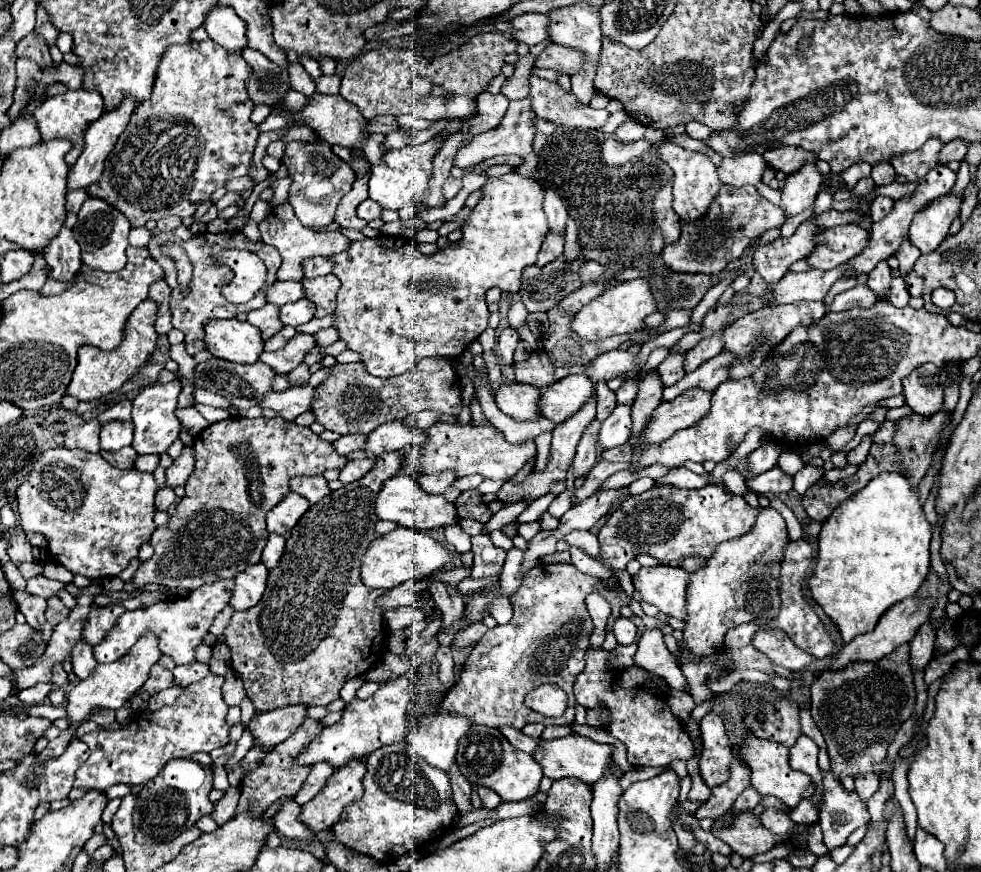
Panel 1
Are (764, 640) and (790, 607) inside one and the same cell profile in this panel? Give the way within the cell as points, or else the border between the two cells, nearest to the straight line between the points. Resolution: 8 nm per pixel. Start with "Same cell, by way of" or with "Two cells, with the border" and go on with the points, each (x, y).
Two cells, with the border (770, 626), (787, 632), (797, 647), (800, 647), (804, 652), (809, 653), (818, 660)

